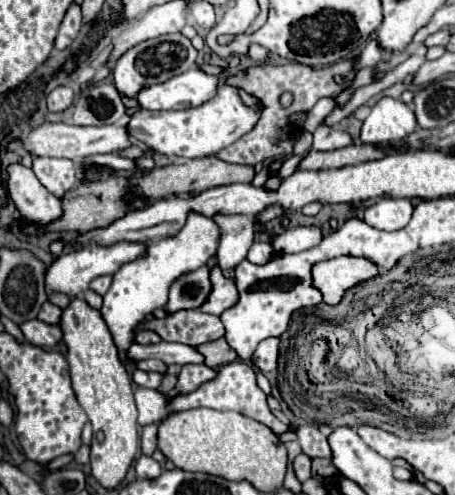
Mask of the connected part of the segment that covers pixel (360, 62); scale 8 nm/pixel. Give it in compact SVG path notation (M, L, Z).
M370 40L370 42L364 46L362 54L360 54L358 58L354 58L352 70L356 72L356 70L360 70L360 68L374 66L374 64L380 60L380 56L382 56L382 54L384 54L384 50L378 46L378 42L376 42L376 40Z

